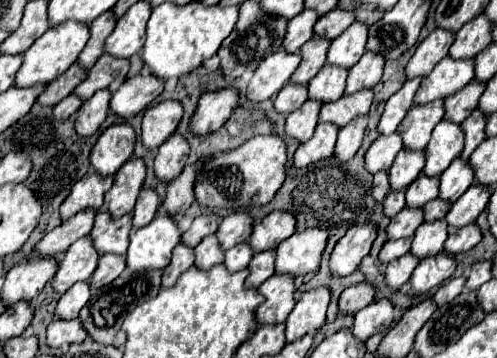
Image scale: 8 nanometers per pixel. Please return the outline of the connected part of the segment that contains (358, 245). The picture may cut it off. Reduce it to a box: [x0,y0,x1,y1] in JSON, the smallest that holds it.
[330,222,376,276]

